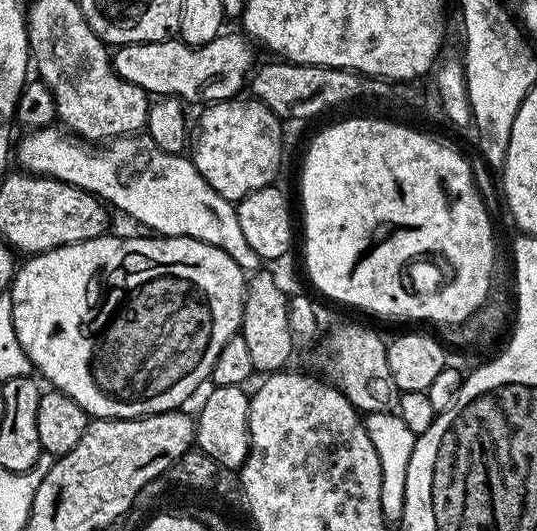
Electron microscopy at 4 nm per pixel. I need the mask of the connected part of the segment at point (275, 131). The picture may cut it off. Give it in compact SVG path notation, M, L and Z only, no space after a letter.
M236 97L202 108L199 132L193 135L193 162L205 181L221 197L243 199L262 187L272 186L283 163L281 119L254 97Z

